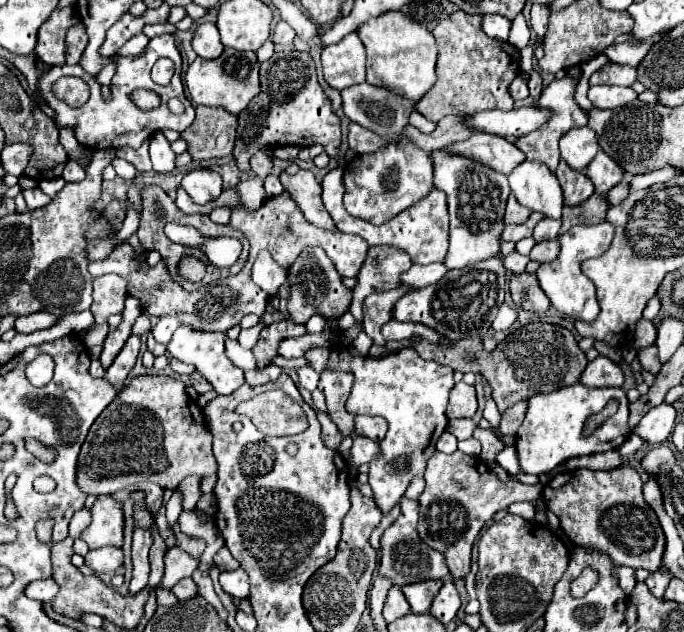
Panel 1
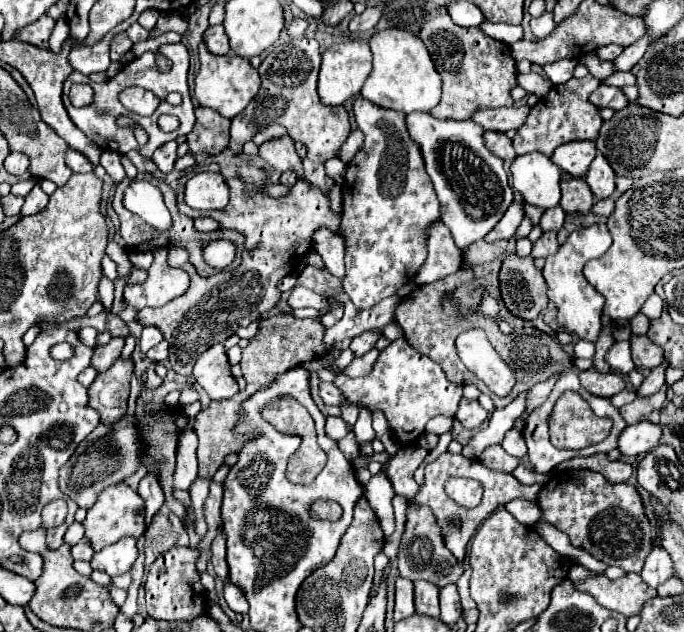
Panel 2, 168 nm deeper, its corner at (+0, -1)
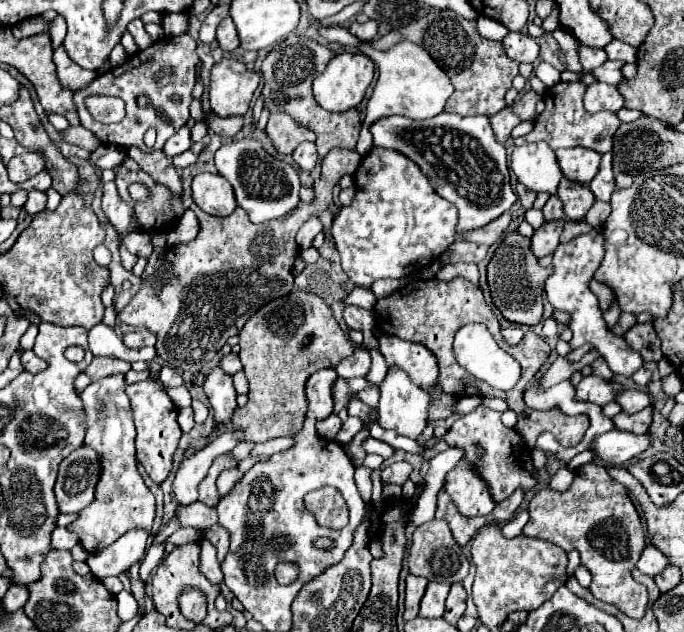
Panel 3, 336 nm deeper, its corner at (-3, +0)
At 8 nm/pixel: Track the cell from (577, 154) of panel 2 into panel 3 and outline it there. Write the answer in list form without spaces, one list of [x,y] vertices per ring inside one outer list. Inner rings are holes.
[[[584,147],[558,149],[556,157],[558,157],[564,177],[570,181],[578,181],[578,183],[588,185],[594,179],[594,175],[598,173],[600,155],[594,153],[592,149],[584,149]]]

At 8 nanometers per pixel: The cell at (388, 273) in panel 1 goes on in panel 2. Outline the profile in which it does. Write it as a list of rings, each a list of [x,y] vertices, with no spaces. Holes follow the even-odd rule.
[[[361,94],[353,102],[353,114],[359,130],[365,134],[365,144],[347,164],[347,174],[343,182],[343,220],[341,230],[347,240],[345,252],[345,294],[351,298],[355,308],[373,308],[379,300],[397,294],[397,290],[411,281],[419,266],[425,262],[427,248],[423,242],[423,232],[429,222],[439,220],[439,200],[433,190],[433,182],[425,172],[425,162],[417,142],[411,140],[405,124],[405,114],[399,110],[381,108]]]

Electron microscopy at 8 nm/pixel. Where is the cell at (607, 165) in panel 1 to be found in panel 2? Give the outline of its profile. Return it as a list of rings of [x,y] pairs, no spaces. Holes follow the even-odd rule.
[[[597,154],[595,160],[591,162],[587,174],[585,174],[585,182],[589,184],[589,188],[593,190],[595,198],[609,198],[615,192],[615,172],[611,170],[607,158],[603,158],[603,154]]]

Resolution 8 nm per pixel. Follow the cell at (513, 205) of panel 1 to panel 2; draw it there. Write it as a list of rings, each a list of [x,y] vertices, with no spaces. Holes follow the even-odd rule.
[[[515,200],[511,206],[509,206],[509,210],[507,210],[507,214],[499,220],[499,224],[495,226],[495,230],[491,230],[491,234],[487,234],[487,242],[495,242],[495,240],[509,240],[513,234],[515,234],[515,230],[519,228],[519,224],[521,224],[521,220],[523,220],[523,216],[525,216],[525,210],[523,210],[523,206],[525,206],[525,202],[523,200]]]

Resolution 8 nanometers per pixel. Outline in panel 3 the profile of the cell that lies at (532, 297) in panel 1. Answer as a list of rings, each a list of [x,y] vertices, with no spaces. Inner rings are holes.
[[[510,231],[494,251],[488,263],[488,287],[492,303],[504,319],[518,325],[538,325],[542,319],[542,291],[552,267],[542,267],[530,249],[530,239],[518,231]]]

